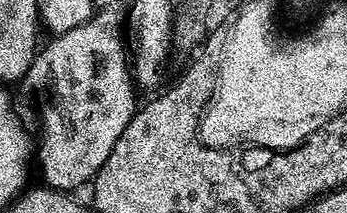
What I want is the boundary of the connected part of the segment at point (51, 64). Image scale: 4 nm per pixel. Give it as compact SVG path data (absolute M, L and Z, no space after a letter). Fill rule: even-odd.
M92 17L89 22L52 38L52 43L36 54L31 68L27 70L26 82L31 82L44 95L43 116L39 119L39 175L52 191L75 193L78 187L83 187L86 183L88 186L101 165L105 165L105 157L109 155L113 145L117 145L117 137L125 133L125 125L129 125L129 121L135 116L137 88L131 74L129 47L125 42L124 32L120 31L113 24L106 23L99 17Z

